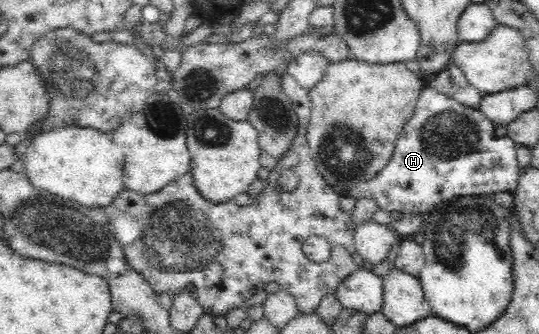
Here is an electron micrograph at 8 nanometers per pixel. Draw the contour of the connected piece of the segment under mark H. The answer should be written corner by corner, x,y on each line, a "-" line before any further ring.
428,86
421,89
413,116
398,136
390,161
370,181
360,181
347,188
355,198
373,197
378,208
386,212
397,211
402,215
423,216
437,207
466,196
514,193
518,185
521,167
517,160
517,143
510,137
496,136
496,125
479,108
462,105
455,99

